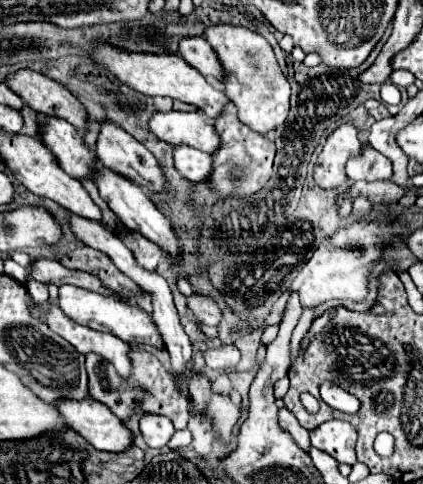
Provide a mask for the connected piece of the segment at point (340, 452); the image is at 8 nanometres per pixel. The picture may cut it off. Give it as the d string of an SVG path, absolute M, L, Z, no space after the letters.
M325 421L319 427L315 427L311 433L311 443L313 447L327 451L333 455L339 463L353 465L355 459L355 441L357 441L357 431L351 427L347 421Z

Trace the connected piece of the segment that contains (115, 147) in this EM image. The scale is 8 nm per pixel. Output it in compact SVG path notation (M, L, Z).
M97 119L97 123L101 125L99 139L97 139L97 159L101 159L101 163L105 167L111 167L113 171L129 177L131 181L139 183L147 191L163 191L163 189L167 189L167 181L163 177L163 171L161 171L157 159L151 155L151 151L143 143L133 139L125 129L115 125L113 121Z

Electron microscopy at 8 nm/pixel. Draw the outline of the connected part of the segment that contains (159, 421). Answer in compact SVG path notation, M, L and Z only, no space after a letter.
M149 413L141 415L141 435L149 447L163 447L173 435L173 431L175 429L171 419L163 415L149 415Z

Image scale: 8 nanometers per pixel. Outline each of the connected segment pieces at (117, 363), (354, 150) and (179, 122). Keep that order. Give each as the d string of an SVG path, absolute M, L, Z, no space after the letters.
M55 307L51 309L47 323L55 333L59 333L65 341L69 341L79 353L101 355L103 359L113 363L115 371L121 373L121 379L129 379L133 369L133 363L129 359L129 351L131 351L129 343L117 339L117 335L107 335L103 331L93 331L91 327L73 323L73 319L63 315L59 309L55 315Z
M343 123L327 137L315 161L313 167L315 183L323 189L337 189L349 183L345 163L353 157L361 157L361 143L357 139L357 129L351 123Z
M155 111L149 119L149 131L165 143L187 143L205 153L213 153L219 145L219 135L211 119L201 119L187 111Z

